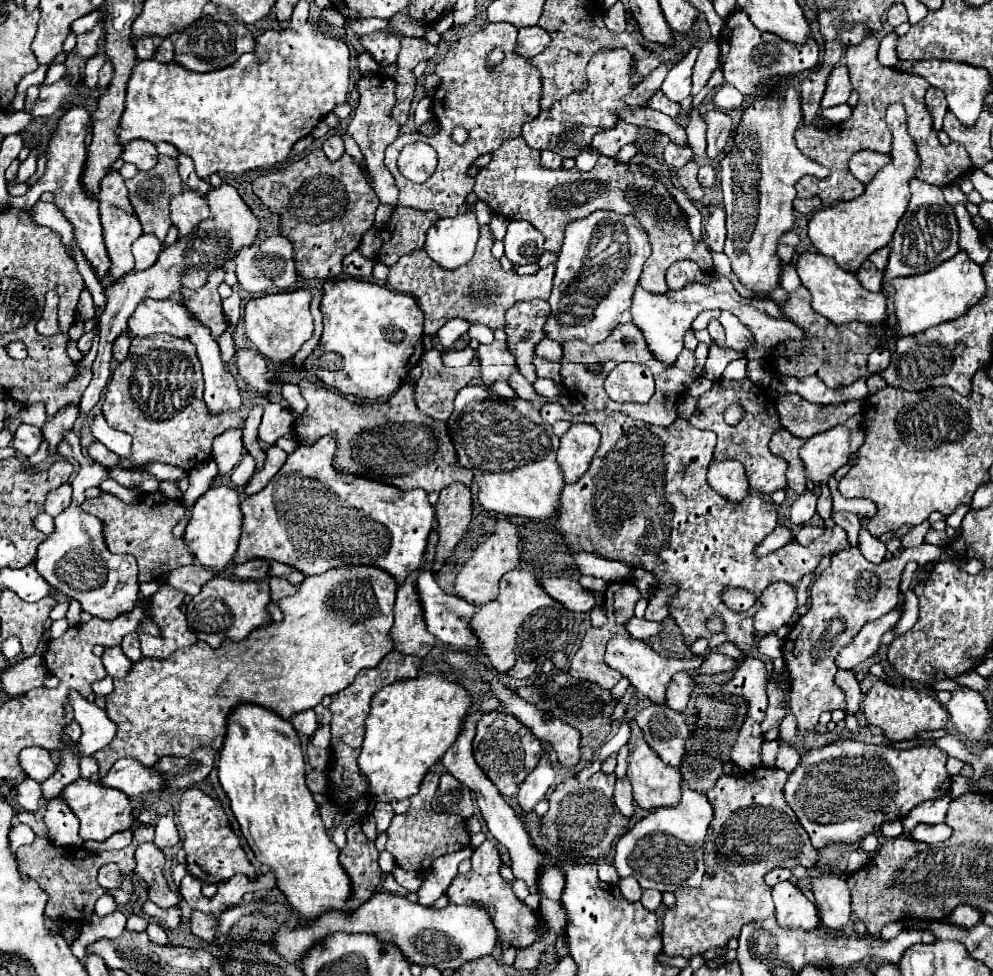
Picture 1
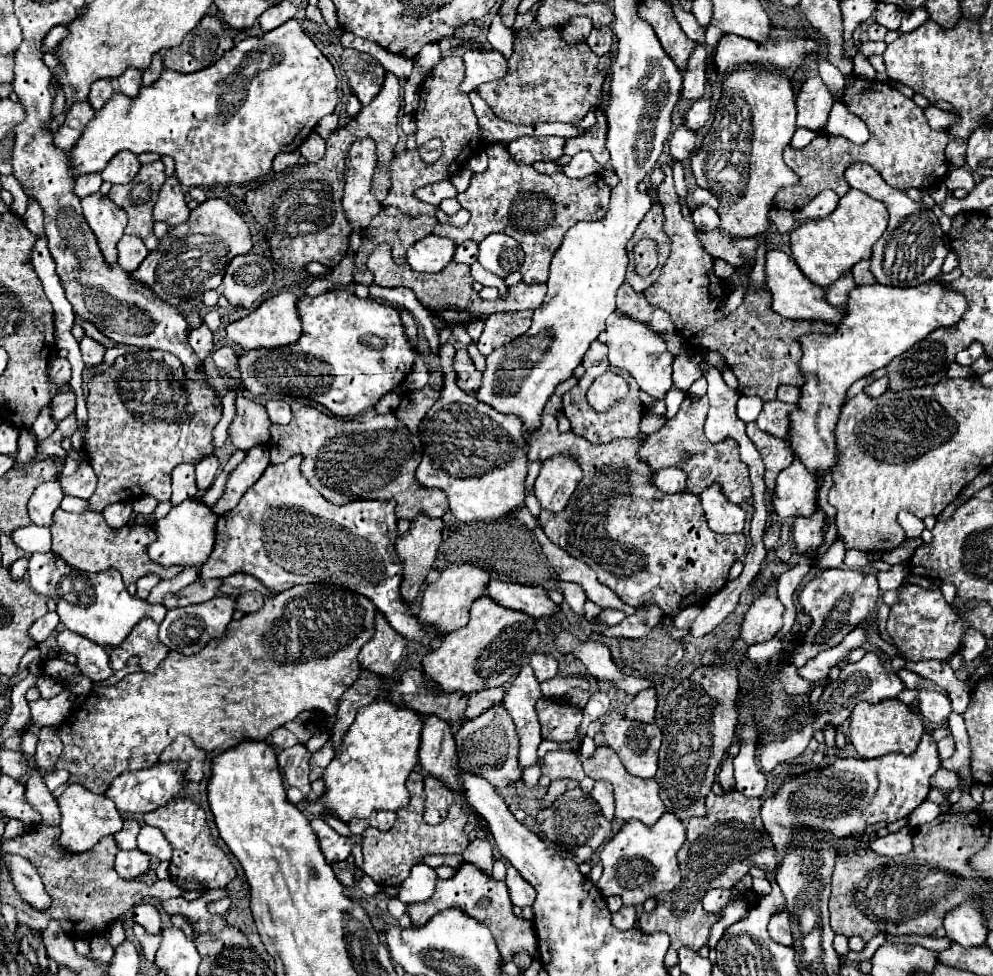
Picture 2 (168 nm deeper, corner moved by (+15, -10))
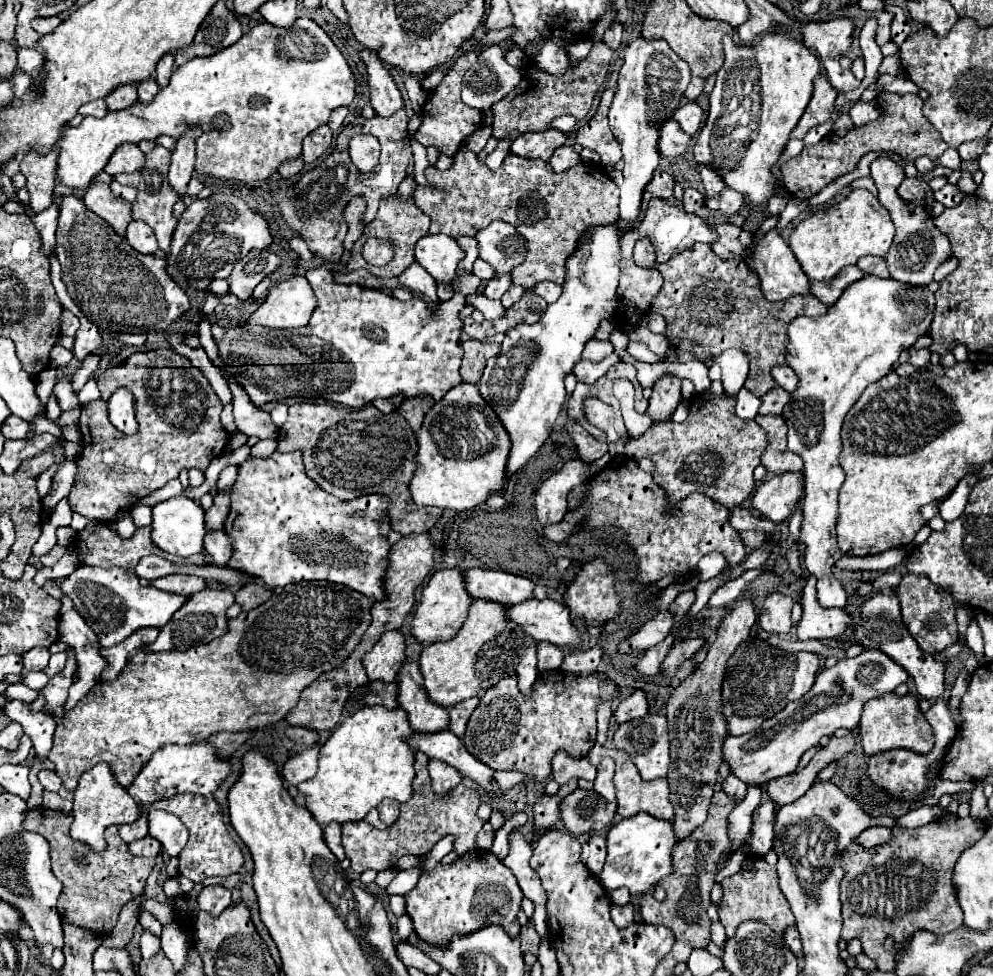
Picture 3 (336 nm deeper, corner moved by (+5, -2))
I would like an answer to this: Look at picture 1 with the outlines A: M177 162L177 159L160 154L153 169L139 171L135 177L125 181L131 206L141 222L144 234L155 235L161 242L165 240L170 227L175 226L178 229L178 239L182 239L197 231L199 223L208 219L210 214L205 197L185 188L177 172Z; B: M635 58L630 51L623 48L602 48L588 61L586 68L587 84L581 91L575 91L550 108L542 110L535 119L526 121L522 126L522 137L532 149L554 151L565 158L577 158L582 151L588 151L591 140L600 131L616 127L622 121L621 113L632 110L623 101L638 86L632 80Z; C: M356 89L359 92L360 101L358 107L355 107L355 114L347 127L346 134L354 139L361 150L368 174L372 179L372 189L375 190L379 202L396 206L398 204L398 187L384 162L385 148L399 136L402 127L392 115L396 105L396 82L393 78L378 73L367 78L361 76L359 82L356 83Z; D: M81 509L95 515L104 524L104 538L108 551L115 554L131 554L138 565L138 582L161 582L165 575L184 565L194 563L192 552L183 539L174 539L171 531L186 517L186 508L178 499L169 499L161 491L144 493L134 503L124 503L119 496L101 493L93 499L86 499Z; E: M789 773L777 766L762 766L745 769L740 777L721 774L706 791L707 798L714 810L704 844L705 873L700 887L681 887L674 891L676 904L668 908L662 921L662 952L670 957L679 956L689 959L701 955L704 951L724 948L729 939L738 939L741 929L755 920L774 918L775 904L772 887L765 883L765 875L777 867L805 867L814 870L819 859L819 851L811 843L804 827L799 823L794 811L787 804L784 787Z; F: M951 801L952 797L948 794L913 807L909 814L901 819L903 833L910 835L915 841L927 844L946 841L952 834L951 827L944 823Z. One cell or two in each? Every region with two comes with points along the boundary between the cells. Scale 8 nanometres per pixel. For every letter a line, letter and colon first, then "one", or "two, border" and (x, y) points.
A: two, border (185, 188), (169, 202), (169, 216), (172, 225)
B: one
C: one
D: one
E: one
F: two, border (943, 822), (921, 822), (909, 834)

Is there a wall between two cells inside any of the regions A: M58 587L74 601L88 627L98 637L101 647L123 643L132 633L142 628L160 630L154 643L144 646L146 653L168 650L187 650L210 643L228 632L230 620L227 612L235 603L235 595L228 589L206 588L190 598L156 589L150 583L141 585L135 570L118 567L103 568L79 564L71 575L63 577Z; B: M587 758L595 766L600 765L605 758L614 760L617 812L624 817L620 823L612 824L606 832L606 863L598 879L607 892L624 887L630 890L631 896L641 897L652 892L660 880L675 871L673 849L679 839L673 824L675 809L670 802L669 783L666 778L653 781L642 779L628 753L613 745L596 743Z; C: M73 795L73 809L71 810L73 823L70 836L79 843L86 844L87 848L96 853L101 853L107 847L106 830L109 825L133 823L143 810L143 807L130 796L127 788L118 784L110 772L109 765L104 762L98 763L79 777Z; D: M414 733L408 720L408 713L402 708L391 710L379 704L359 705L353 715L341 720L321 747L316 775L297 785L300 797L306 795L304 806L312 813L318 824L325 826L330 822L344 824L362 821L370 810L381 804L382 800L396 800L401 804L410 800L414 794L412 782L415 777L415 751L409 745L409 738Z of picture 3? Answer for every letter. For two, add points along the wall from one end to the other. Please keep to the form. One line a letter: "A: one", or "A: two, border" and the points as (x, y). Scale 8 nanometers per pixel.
A: two, border (187, 598), (165, 625), (159, 629)
B: two, border (624, 818), (644, 811), (651, 816), (672, 821)
C: one
D: one

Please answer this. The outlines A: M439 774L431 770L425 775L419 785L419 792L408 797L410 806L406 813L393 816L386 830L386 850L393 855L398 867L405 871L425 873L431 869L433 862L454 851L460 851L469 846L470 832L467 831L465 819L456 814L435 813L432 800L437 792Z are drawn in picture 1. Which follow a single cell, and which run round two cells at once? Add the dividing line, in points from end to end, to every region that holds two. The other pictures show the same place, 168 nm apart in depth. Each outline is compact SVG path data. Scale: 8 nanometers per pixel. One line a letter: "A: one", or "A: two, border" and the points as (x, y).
A: one

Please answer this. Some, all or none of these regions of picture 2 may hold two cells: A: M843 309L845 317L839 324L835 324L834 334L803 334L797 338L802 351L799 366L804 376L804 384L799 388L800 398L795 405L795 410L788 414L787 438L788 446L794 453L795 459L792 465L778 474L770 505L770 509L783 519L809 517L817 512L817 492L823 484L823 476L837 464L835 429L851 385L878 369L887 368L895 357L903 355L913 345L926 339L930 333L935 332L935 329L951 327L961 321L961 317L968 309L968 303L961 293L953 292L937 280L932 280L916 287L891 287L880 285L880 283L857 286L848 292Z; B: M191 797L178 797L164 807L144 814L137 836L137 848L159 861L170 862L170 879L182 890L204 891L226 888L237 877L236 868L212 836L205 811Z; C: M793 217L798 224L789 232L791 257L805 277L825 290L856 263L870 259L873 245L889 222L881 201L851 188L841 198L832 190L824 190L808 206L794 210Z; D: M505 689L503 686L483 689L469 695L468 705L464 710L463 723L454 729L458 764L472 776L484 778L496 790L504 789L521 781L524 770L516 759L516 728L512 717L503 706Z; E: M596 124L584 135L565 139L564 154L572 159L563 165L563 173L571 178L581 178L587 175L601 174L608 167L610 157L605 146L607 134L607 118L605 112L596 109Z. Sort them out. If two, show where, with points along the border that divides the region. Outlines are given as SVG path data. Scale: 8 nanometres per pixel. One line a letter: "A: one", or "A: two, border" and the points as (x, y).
A: two, border (795, 458), (817, 475), (817, 481), (820, 484)
B: two, border (143, 823), (154, 825), (170, 843), (172, 851), (170, 861)
C: two, border (841, 198), (836, 206), (825, 216), (798, 223)
D: two, border (502, 702), (495, 702), (476, 716), (464, 720)
E: two, border (572, 156), (580, 150), (586, 150), (603, 169)

